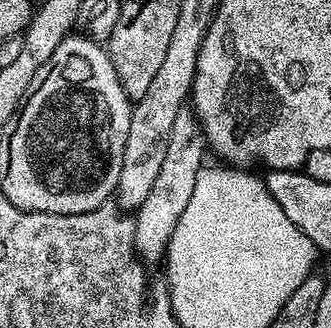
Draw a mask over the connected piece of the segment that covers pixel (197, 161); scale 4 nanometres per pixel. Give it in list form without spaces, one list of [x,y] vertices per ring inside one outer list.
[[[183,108],[176,112],[172,132],[168,132],[168,152],[164,152],[164,164],[160,167],[160,173],[156,175],[144,204],[140,204],[133,215],[134,248],[147,263],[163,261],[168,244],[172,240],[176,220],[180,218],[180,212],[184,212],[184,207],[192,196],[192,188],[196,188],[196,176],[204,165],[202,150],[204,151],[204,140],[200,135],[194,111]]]

